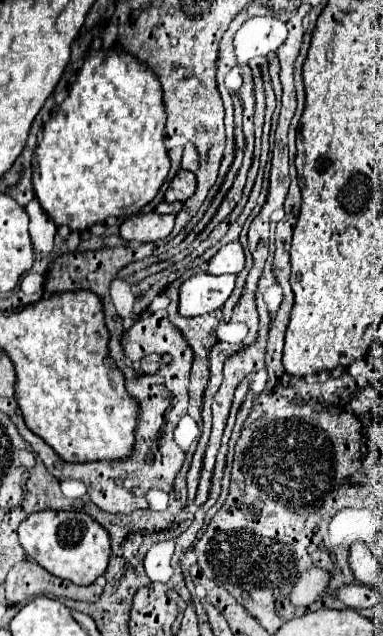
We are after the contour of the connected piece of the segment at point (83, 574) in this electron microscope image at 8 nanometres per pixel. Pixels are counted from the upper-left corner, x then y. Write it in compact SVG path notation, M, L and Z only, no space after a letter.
M76 510L34 512L20 524L18 538L26 554L32 556L46 572L62 580L70 580L78 586L94 584L96 578L106 572L110 560L110 536L86 512L76 512Z

